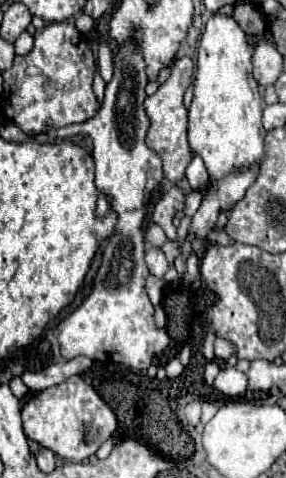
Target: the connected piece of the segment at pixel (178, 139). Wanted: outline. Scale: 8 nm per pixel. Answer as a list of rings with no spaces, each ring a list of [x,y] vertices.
[[[188,56],[178,58],[172,64],[168,80],[156,90],[156,94],[152,94],[152,96],[148,96],[144,100],[144,110],[146,110],[146,114],[150,118],[150,128],[148,128],[146,144],[148,144],[148,148],[152,148],[160,156],[160,160],[164,164],[164,176],[170,182],[174,182],[174,184],[178,184],[180,180],[184,180],[184,170],[186,170],[186,166],[192,160],[192,150],[190,150],[188,140],[186,140],[188,114],[186,114],[186,108],[182,104],[184,92],[186,92],[186,88],[192,82],[192,74],[194,74],[194,62],[192,62],[192,58],[188,58]]]

